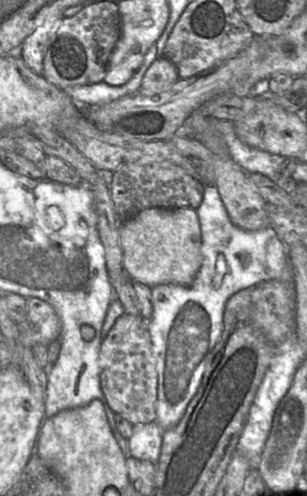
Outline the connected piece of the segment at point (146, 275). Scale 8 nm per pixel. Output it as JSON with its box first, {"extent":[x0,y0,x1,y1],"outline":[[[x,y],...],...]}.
{"extent":[119,208,202,288],"outline":[[[192,208],[144,209],[120,220],[119,240],[125,273],[151,288],[161,284],[190,286],[202,264],[200,223]]]}

